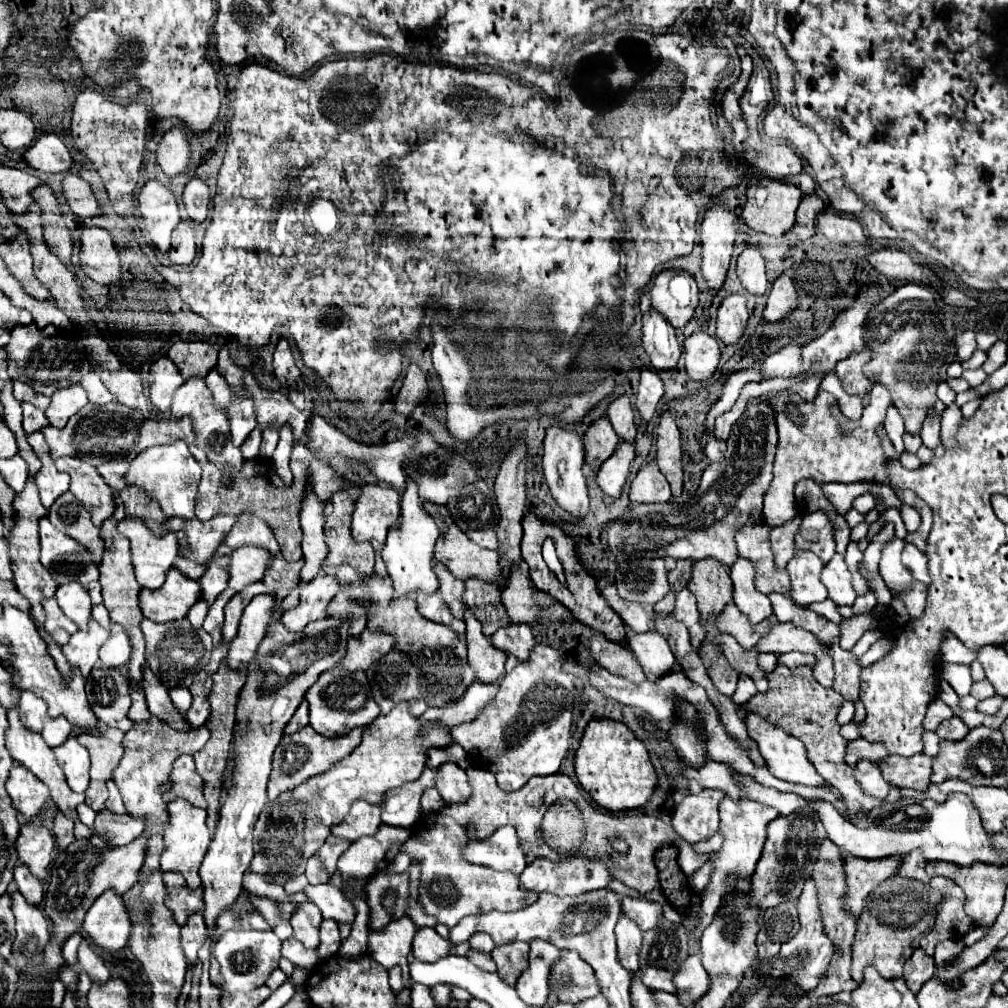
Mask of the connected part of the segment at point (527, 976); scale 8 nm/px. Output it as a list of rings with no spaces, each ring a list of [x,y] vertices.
[[[532,940],[530,942],[530,954],[528,954],[528,968],[522,970],[522,974],[516,980],[516,990],[520,998],[530,1006],[544,1006],[544,998],[548,996],[548,982],[550,982],[550,970],[556,960],[560,960],[562,950],[554,944],[548,944],[544,940]]]

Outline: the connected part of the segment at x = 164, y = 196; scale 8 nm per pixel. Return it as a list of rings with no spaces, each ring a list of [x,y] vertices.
[[[148,180],[138,196],[140,216],[146,220],[146,230],[150,234],[152,244],[168,252],[170,250],[170,234],[180,222],[180,210],[176,198],[168,184],[160,180]]]

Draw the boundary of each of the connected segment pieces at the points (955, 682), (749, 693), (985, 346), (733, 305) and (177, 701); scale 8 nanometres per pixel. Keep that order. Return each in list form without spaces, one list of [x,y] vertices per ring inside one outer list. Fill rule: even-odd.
[[[942,664],[942,678],[956,690],[956,694],[968,696],[972,688],[972,676],[970,676],[970,666],[960,666],[960,664]]]
[[[740,676],[735,693],[732,695],[733,702],[741,706],[745,704],[752,696],[758,693],[755,683],[748,676]]]
[[[980,331],[976,336],[977,349],[987,352],[997,340],[998,338],[993,332]]]
[[[730,294],[722,300],[716,318],[716,336],[724,344],[736,344],[744,332],[748,320],[746,298],[740,294]]]
[[[172,688],[170,690],[170,698],[172,698],[172,704],[178,708],[180,714],[186,714],[188,712],[190,702],[192,702],[192,696],[190,696],[188,688]]]

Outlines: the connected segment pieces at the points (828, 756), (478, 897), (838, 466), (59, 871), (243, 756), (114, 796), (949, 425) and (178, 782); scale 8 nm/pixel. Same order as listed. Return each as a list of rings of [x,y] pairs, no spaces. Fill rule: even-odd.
[[[778,666],[774,672],[768,674],[768,680],[770,680],[770,690],[766,694],[756,694],[746,706],[752,710],[760,710],[762,716],[770,718],[772,724],[780,726],[786,734],[792,734],[794,738],[804,742],[804,746],[808,750],[808,760],[818,770],[818,774],[844,796],[850,812],[872,810],[876,806],[892,804],[902,798],[900,788],[896,788],[896,792],[890,792],[884,802],[878,798],[872,798],[872,796],[864,794],[864,790],[860,790],[860,784],[854,778],[854,766],[848,766],[844,762],[848,740],[842,738],[840,724],[836,722],[836,716],[838,716],[840,706],[844,704],[844,698],[836,690],[820,686],[816,682],[816,678],[812,676],[810,666],[800,666],[796,670]]]
[[[436,812],[428,814],[420,828],[414,828],[408,842],[402,846],[410,858],[422,862],[420,876],[420,902],[426,914],[432,914],[440,924],[448,928],[456,926],[468,914],[484,914],[492,910],[520,910],[536,902],[538,894],[520,890],[518,876],[512,872],[496,872],[490,866],[476,866],[464,858],[464,846],[468,836],[464,828],[450,816]],[[436,888],[436,892],[434,892]]]
[[[876,383],[870,391],[870,401],[864,408],[862,418],[852,422],[836,406],[830,408],[834,400],[832,394],[818,394],[812,402],[806,400],[786,400],[784,394],[772,394],[766,398],[776,414],[778,428],[778,448],[776,448],[773,479],[764,495],[762,516],[768,526],[778,526],[792,520],[798,514],[794,484],[802,478],[816,478],[818,484],[826,482],[878,482],[890,486],[888,470],[890,458],[884,454],[882,440],[876,434],[882,426],[888,406],[892,406],[892,394],[884,384]]]
[[[84,802],[78,804],[76,810],[78,810],[80,822],[92,830],[92,836],[86,840],[76,840],[66,850],[60,850],[50,866],[50,874],[44,884],[46,886],[46,914],[54,922],[54,938],[46,944],[46,950],[44,950],[44,970],[42,972],[46,974],[48,980],[54,980],[56,972],[64,966],[60,948],[72,932],[80,930],[80,926],[84,922],[84,914],[88,912],[92,902],[108,888],[116,890],[118,894],[126,894],[138,882],[144,858],[146,858],[146,842],[150,838],[148,832],[142,832],[128,846],[120,846],[120,848],[108,846],[108,844],[104,844],[104,840],[100,836],[94,834],[96,812],[92,808],[88,808]]]
[[[324,618],[310,622],[302,632],[290,632],[284,628],[284,624],[278,620],[270,626],[266,638],[262,640],[256,658],[248,666],[248,682],[240,690],[240,700],[236,708],[236,730],[234,730],[234,752],[236,752],[236,766],[234,766],[234,776],[232,776],[232,790],[228,790],[228,796],[224,800],[224,806],[220,810],[220,820],[212,838],[212,844],[204,856],[202,868],[200,868],[200,878],[202,878],[202,888],[204,888],[204,922],[212,940],[212,948],[216,946],[216,918],[222,910],[232,906],[236,898],[242,894],[242,876],[250,868],[250,862],[254,858],[254,824],[258,814],[262,812],[268,796],[266,796],[266,784],[272,772],[272,754],[282,740],[284,726],[290,722],[292,714],[304,700],[306,690],[318,680],[318,674],[336,666],[340,658],[346,654],[346,644],[348,644],[348,630],[352,626],[350,618]]]
[[[108,780],[108,800],[106,800],[106,808],[112,810],[112,812],[118,812],[118,814],[126,814],[124,810],[124,802],[122,802],[122,796],[120,796],[120,790],[116,788],[116,784],[112,780]]]
[[[950,404],[946,406],[946,410],[942,412],[942,432],[940,432],[940,440],[942,444],[948,448],[948,450],[956,450],[958,448],[958,442],[956,442],[956,432],[958,432],[958,426],[962,422],[962,416],[960,416],[960,408],[956,404]]]
[[[182,754],[182,756],[176,758],[176,762],[174,762],[170,786],[168,786],[168,790],[164,792],[164,800],[170,802],[170,800],[174,800],[174,798],[184,798],[184,800],[188,800],[192,806],[206,808],[206,800],[204,800],[204,796],[202,796],[202,786],[204,786],[204,780],[202,780],[200,774],[196,772],[194,758],[188,756],[188,754]]]

